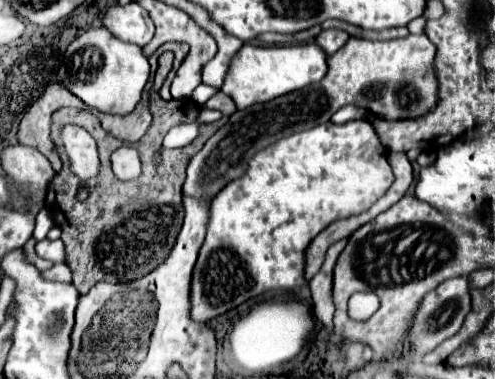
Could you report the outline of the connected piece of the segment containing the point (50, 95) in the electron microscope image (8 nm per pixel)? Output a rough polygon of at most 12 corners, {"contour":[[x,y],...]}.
{"contour":[[53,83],[25,113],[19,143],[41,151],[55,171],[51,115],[61,107],[85,109]]}

